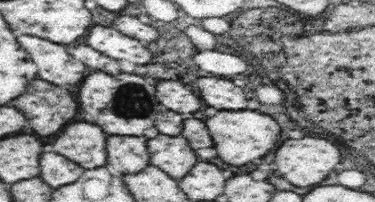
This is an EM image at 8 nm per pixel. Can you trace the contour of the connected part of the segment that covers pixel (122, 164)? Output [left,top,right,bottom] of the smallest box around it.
[107,136,151,174]

